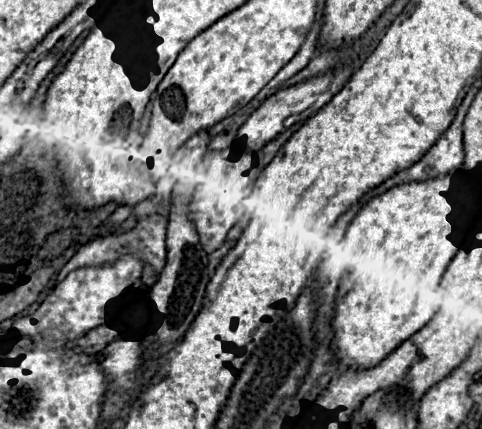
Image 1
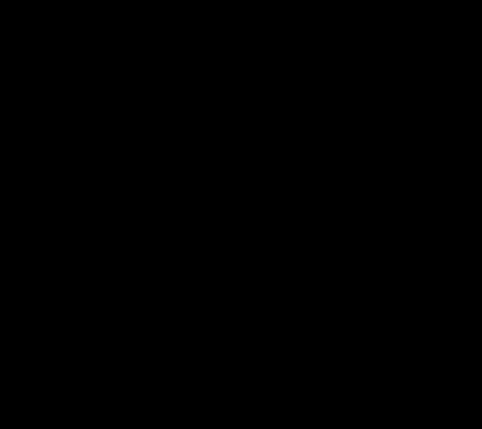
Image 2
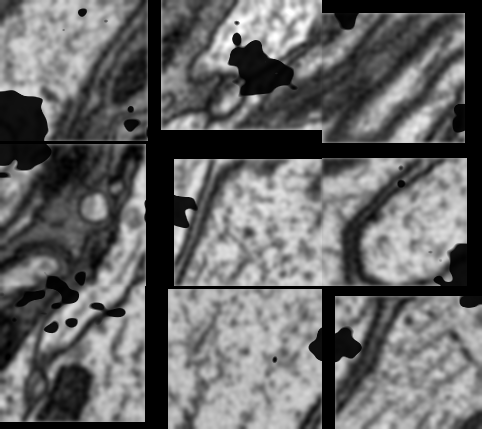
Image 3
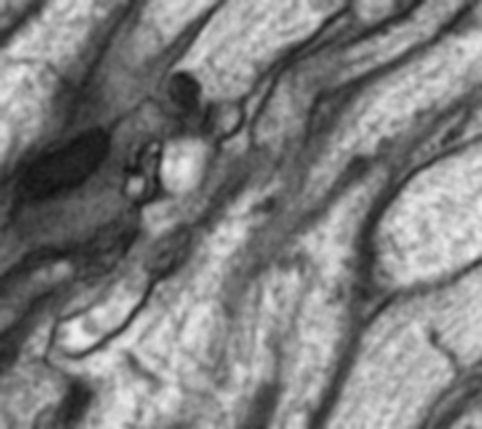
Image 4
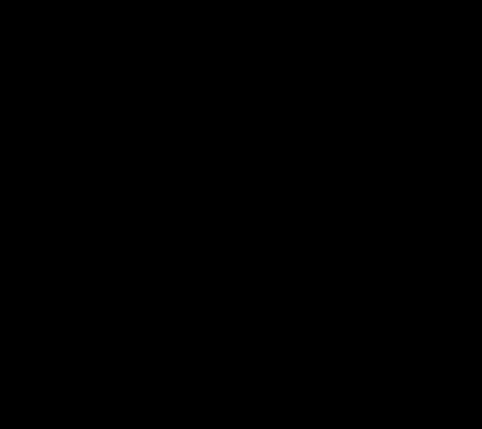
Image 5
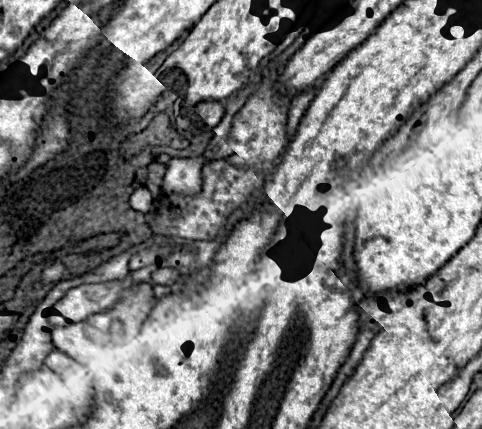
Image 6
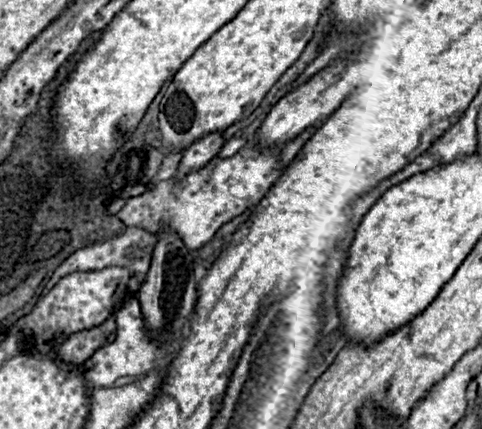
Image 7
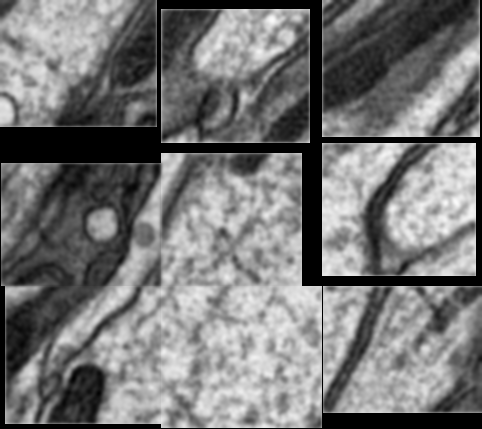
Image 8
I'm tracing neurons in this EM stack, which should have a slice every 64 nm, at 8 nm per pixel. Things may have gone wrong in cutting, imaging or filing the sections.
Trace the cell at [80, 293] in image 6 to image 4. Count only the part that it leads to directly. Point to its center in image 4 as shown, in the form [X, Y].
[85, 297]

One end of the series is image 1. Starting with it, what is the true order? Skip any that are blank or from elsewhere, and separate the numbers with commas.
1, 7, 6, 4, 3, 8

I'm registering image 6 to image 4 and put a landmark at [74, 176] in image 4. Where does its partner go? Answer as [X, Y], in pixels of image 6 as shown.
[82, 188]

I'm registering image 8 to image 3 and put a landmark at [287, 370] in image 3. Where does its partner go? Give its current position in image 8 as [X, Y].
[299, 368]

